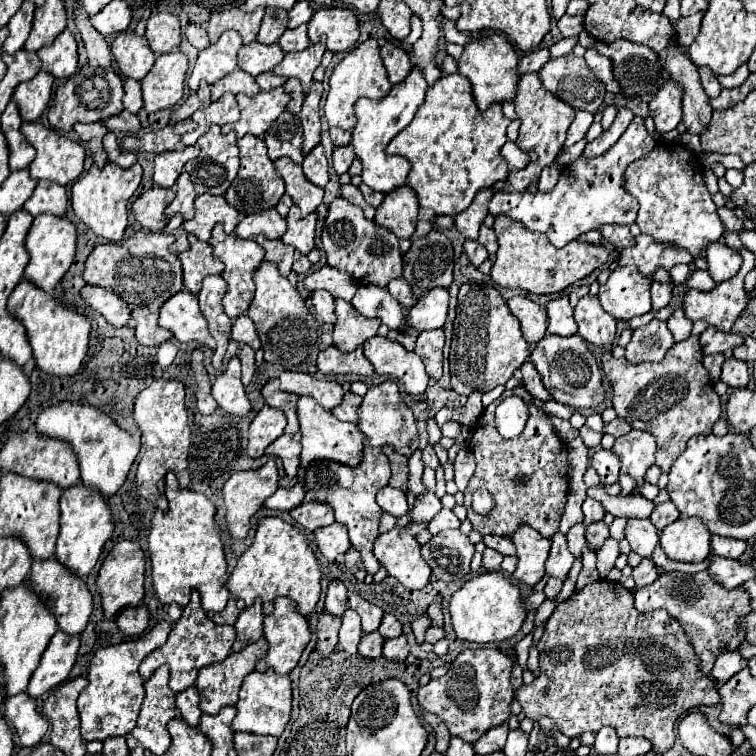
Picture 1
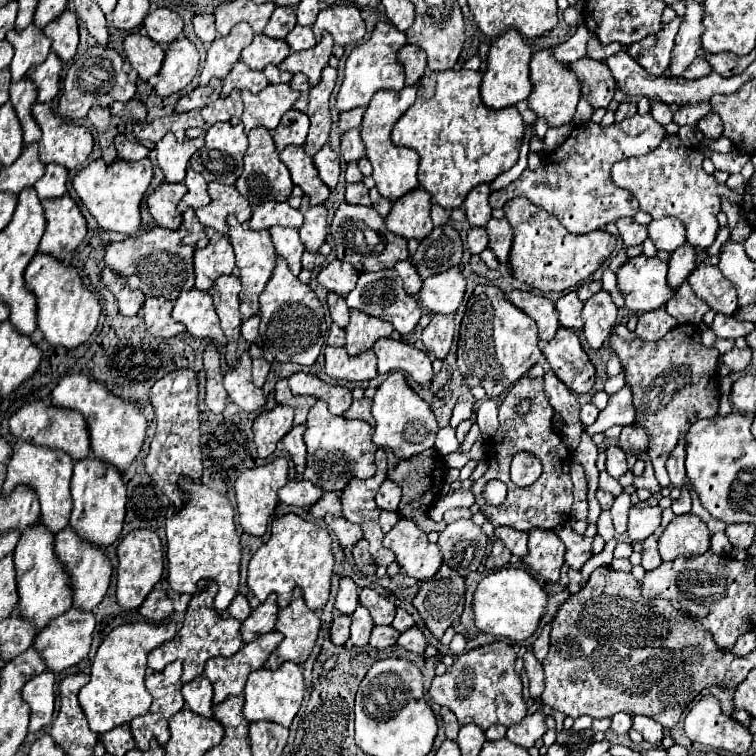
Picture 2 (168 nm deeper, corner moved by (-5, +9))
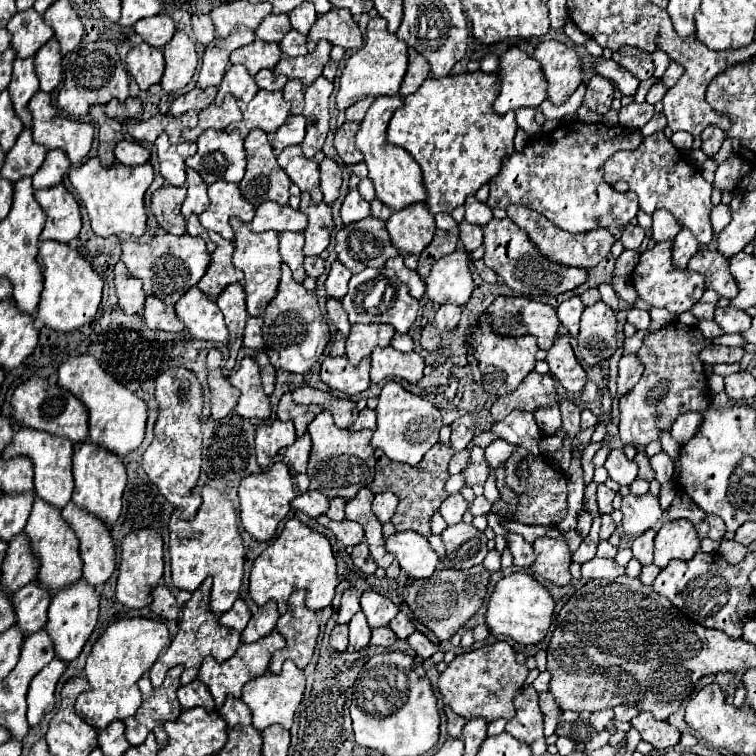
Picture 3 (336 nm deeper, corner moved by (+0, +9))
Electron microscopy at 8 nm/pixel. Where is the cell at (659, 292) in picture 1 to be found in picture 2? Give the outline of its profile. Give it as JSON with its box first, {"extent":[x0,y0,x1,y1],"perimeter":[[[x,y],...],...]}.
{"extent":[667,244,695,288],"perimeter":[[[685,244],[671,254],[669,270],[667,270],[667,284],[671,288],[677,288],[693,270],[695,270],[695,250],[691,244]]]}

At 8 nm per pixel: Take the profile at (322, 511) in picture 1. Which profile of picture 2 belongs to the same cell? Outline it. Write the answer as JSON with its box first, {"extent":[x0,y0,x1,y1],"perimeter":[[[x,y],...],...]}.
{"extent":[309,492,341,518],"perimeter":[[[323,492],[323,496],[319,498],[319,502],[315,502],[311,508],[309,508],[309,516],[311,518],[323,518],[327,514],[333,514],[333,516],[341,516],[341,502],[339,502],[339,496],[337,492]]]}

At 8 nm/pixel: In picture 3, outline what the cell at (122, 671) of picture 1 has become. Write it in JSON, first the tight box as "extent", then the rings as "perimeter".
{"extent":[76,618,170,730],"perimeter":[[[124,618],[114,622],[92,646],[92,652],[86,660],[86,680],[92,690],[84,692],[76,700],[76,712],[96,730],[106,728],[114,720],[124,720],[132,716],[142,698],[136,682],[144,676],[148,668],[156,662],[158,654],[170,644],[170,634],[164,622],[150,618]]]}

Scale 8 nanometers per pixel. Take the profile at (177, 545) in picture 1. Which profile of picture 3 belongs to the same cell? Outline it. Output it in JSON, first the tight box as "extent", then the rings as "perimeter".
{"extent":[170,488,244,614],"perimeter":[[[202,488],[202,506],[194,520],[170,520],[170,564],[172,564],[172,584],[180,590],[194,592],[206,576],[212,576],[210,608],[214,614],[224,614],[232,608],[240,594],[244,580],[244,544],[238,534],[238,518],[234,504],[224,498],[218,490]]]}

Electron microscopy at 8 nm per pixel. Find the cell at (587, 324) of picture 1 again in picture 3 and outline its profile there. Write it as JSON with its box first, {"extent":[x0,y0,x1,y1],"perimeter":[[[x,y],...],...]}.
{"extent":[578,302,618,366],"perimeter":[[[604,302],[586,308],[580,318],[578,334],[582,360],[588,366],[596,366],[602,364],[604,360],[610,360],[618,348],[616,332],[618,332],[616,314]]]}

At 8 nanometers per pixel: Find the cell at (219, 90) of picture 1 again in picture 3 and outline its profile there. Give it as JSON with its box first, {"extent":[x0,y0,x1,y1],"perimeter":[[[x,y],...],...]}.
{"extent":[214,64,258,104],"perimeter":[[[236,64],[226,70],[214,102],[222,104],[226,94],[232,94],[234,98],[240,98],[242,102],[250,102],[256,92],[258,92],[258,84],[254,82],[254,78],[248,74],[248,70],[244,66]]]}

